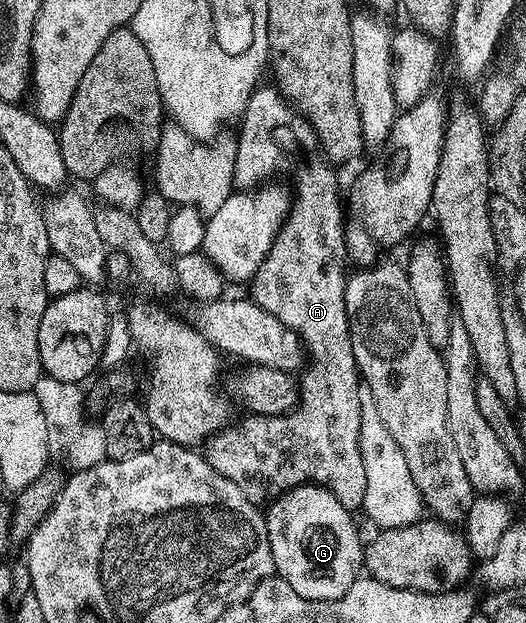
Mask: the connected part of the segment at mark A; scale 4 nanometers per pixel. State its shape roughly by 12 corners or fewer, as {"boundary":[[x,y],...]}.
{"boundary":[[298,169],[251,299],[310,357],[298,407],[206,444],[257,506],[319,484],[364,507],[346,212]]}

